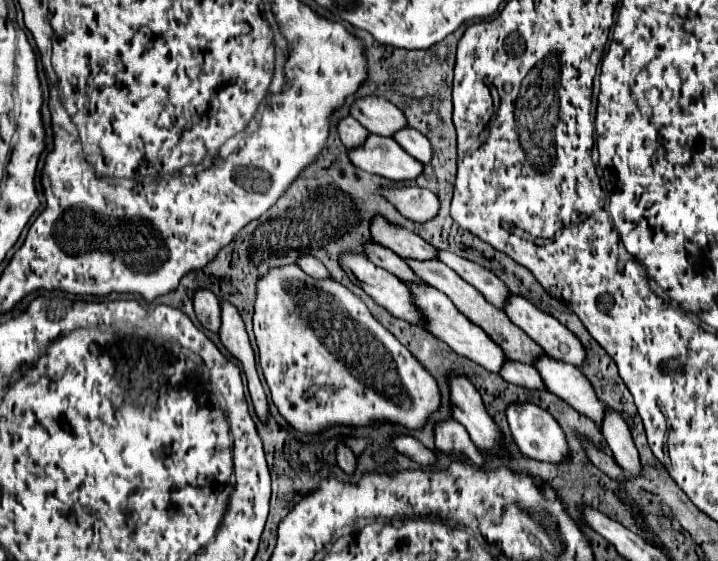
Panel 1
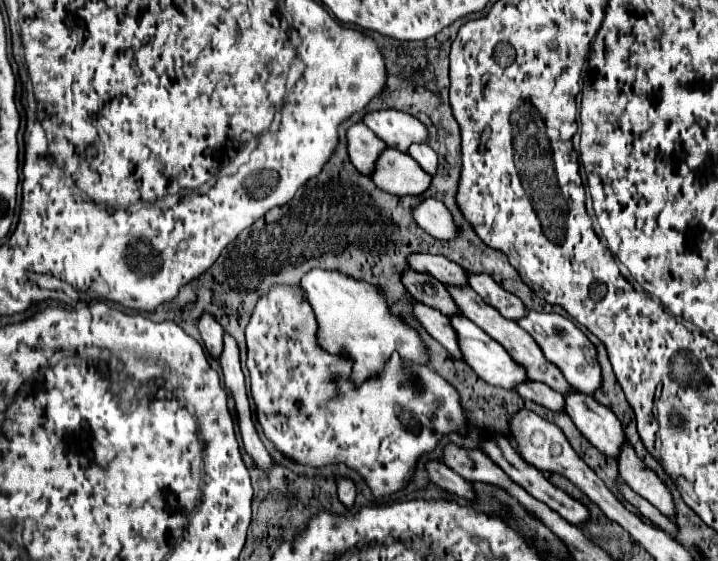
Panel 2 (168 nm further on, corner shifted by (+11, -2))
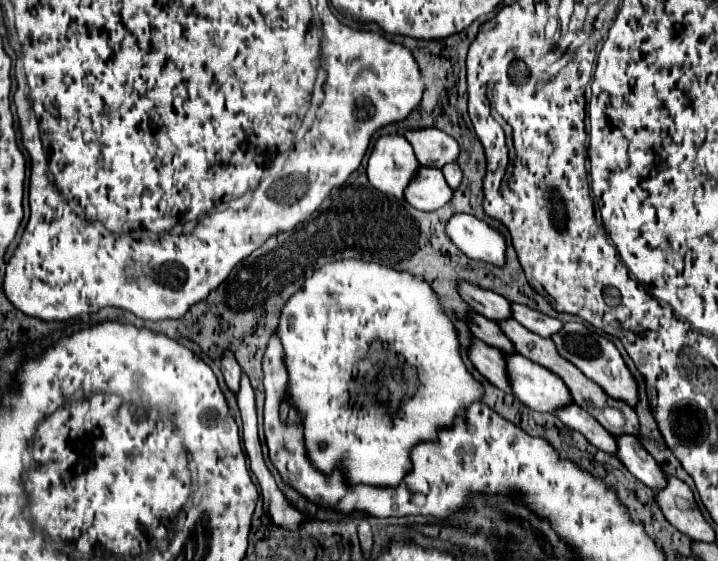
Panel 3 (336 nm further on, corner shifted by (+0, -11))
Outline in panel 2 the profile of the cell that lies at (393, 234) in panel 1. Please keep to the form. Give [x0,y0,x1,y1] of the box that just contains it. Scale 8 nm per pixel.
[407,253,465,285]

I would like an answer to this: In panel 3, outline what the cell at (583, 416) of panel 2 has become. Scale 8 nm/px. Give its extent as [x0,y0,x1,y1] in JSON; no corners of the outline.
[616,436,668,490]

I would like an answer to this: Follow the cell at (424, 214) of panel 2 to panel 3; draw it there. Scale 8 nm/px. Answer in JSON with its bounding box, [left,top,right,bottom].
[448,214,506,268]

